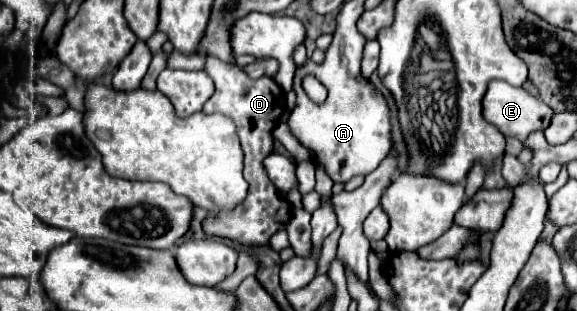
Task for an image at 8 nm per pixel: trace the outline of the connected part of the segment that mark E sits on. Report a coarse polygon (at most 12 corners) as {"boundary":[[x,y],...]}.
{"boundary":[[490,82],[484,118],[524,142],[554,114],[540,98]]}

